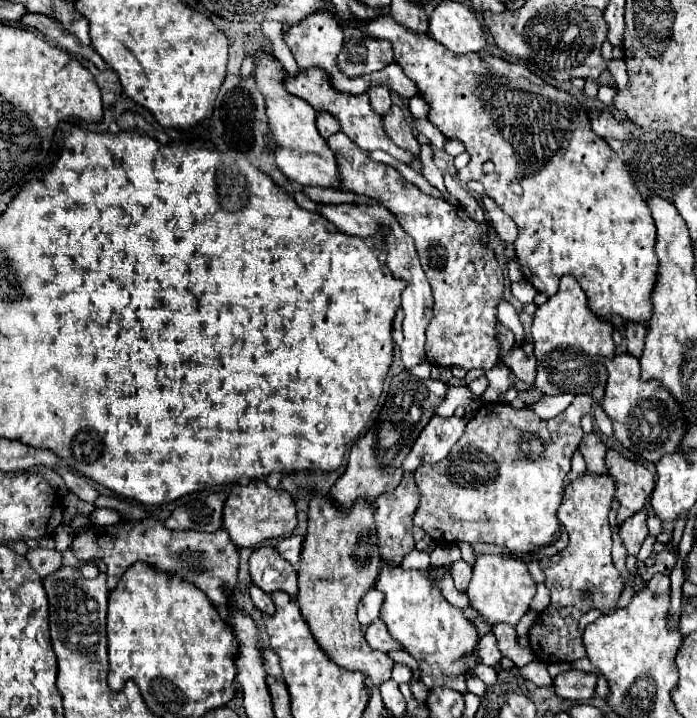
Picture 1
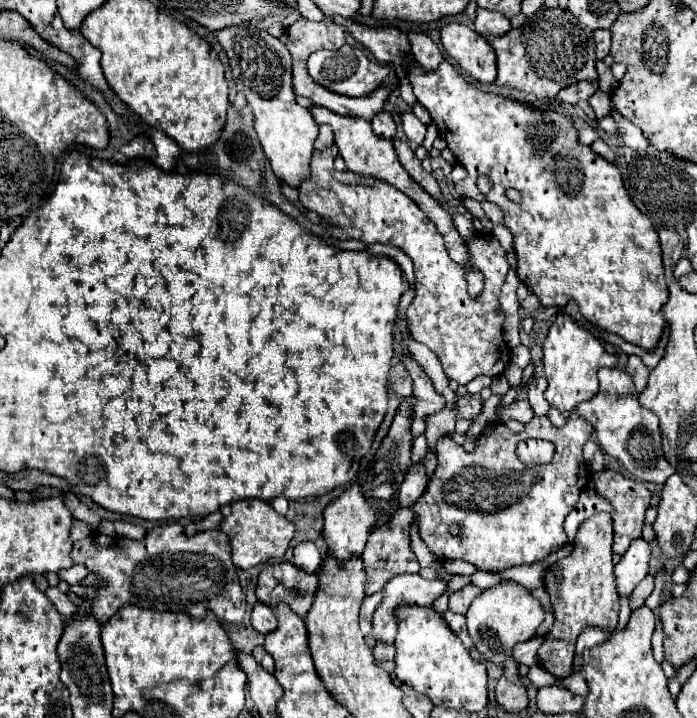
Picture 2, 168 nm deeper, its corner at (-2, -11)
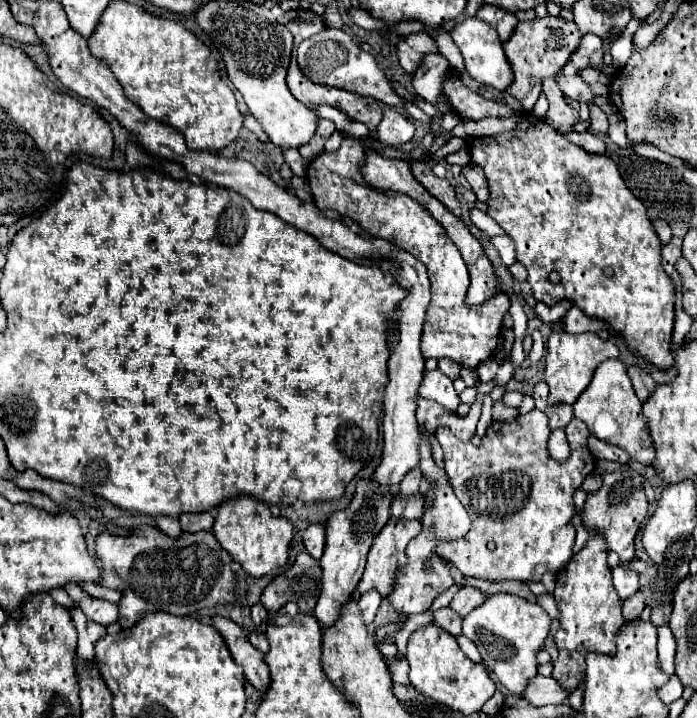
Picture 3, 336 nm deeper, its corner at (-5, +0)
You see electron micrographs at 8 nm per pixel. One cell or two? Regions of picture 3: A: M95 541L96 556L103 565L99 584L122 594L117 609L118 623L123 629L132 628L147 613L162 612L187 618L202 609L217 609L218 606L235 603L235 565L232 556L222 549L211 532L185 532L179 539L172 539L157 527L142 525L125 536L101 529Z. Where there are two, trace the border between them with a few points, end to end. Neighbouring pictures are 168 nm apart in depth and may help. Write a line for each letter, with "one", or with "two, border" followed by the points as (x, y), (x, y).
A: one

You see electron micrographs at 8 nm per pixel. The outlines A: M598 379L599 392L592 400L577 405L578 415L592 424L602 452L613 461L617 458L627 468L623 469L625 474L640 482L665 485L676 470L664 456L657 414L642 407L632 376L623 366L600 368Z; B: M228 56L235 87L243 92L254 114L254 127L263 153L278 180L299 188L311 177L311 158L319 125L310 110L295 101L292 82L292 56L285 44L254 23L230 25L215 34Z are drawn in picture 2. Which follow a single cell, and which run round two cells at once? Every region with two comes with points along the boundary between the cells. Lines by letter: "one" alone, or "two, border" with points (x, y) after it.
A: one
B: one

